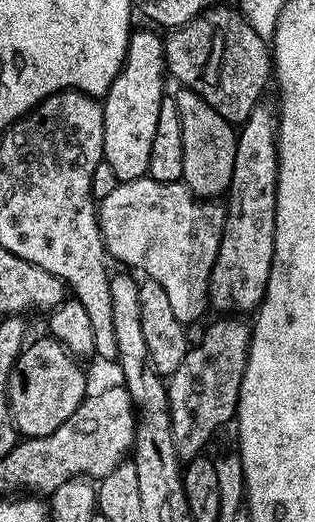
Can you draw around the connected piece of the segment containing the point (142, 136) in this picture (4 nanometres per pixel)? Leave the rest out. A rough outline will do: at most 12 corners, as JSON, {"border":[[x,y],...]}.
{"border":[[131,32],[102,101],[102,159],[119,183],[150,171],[166,47]]}

